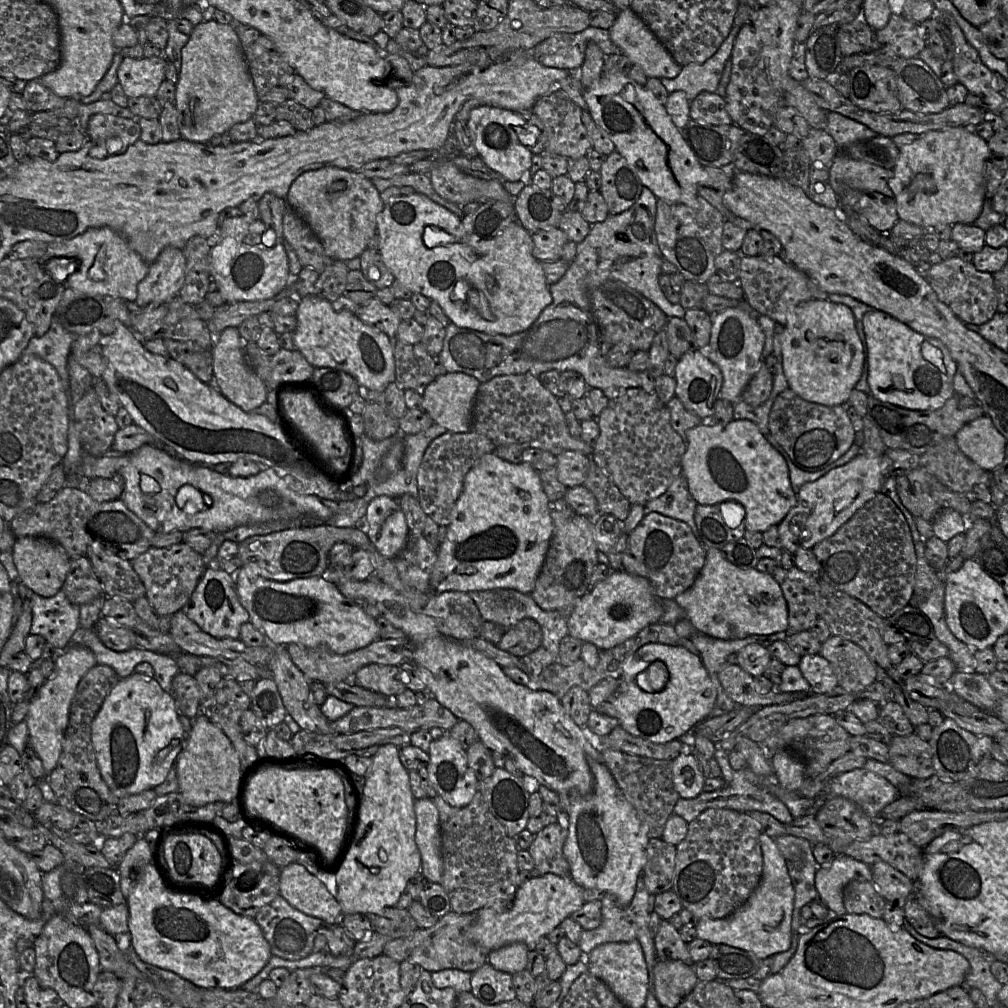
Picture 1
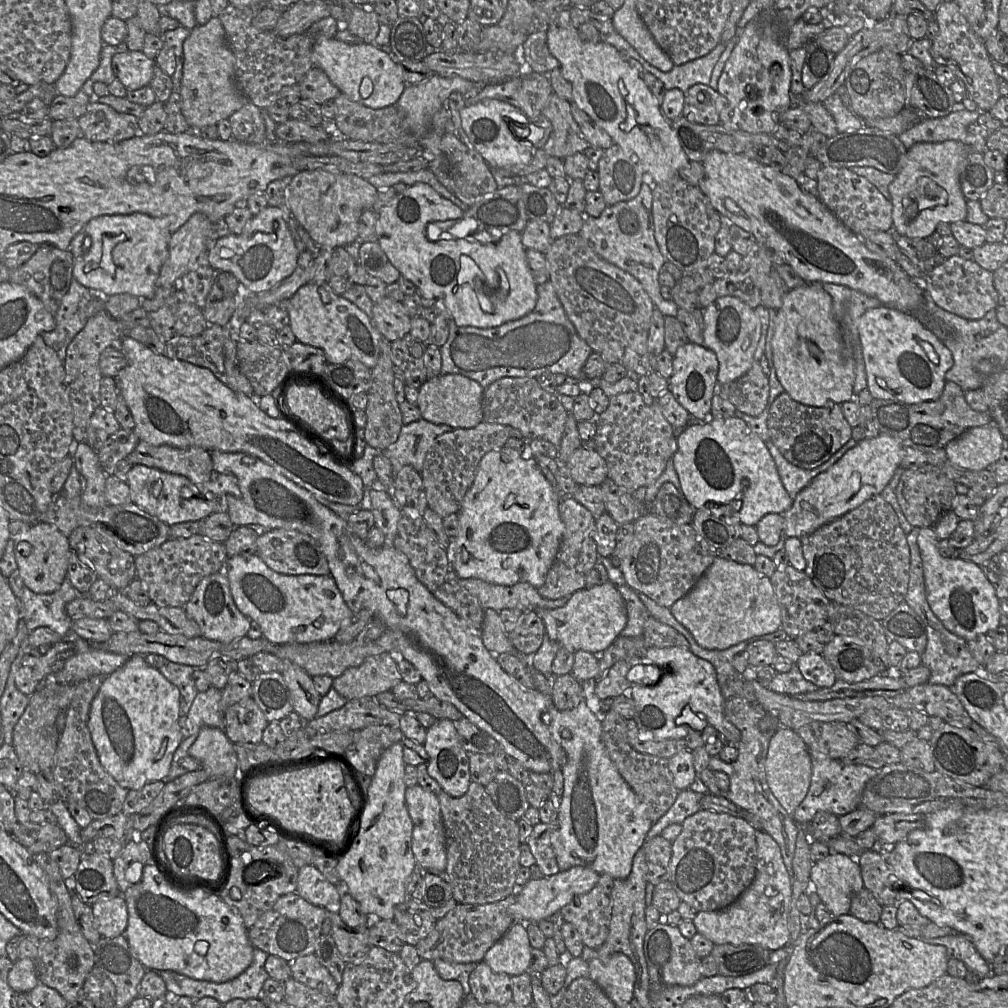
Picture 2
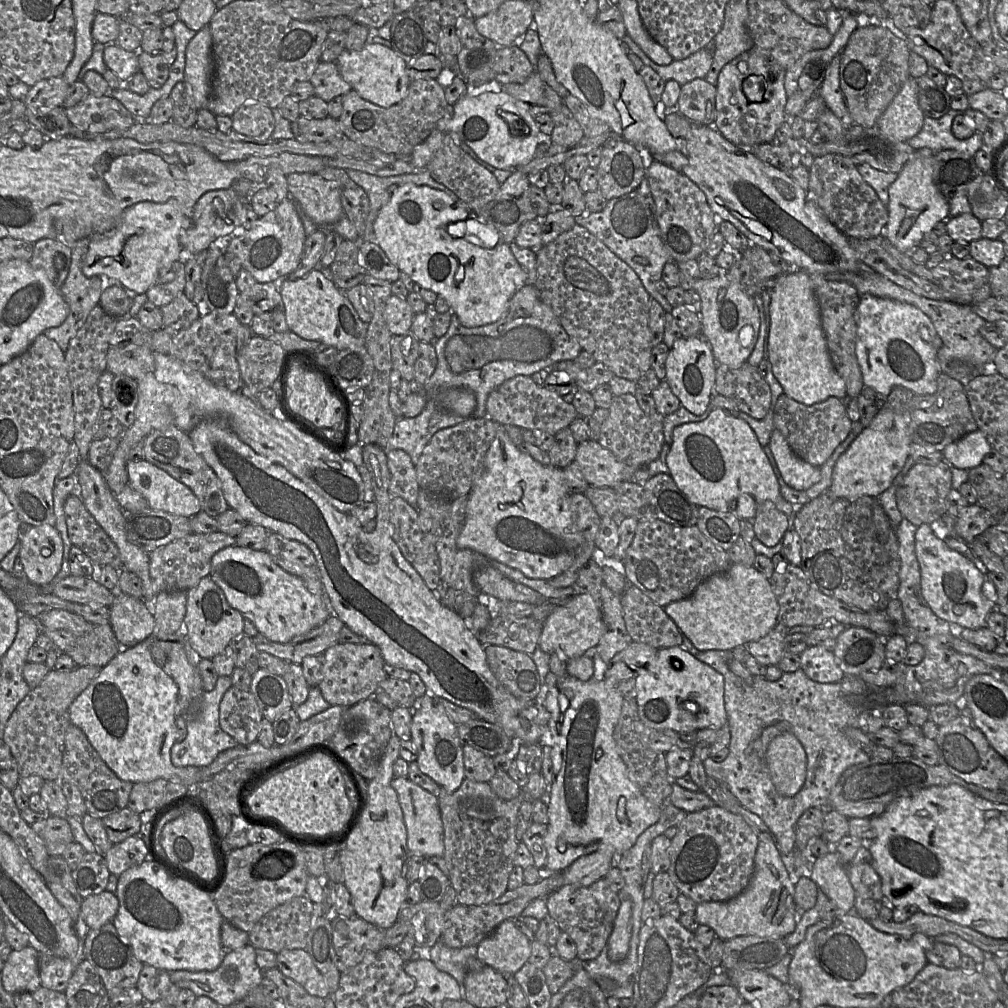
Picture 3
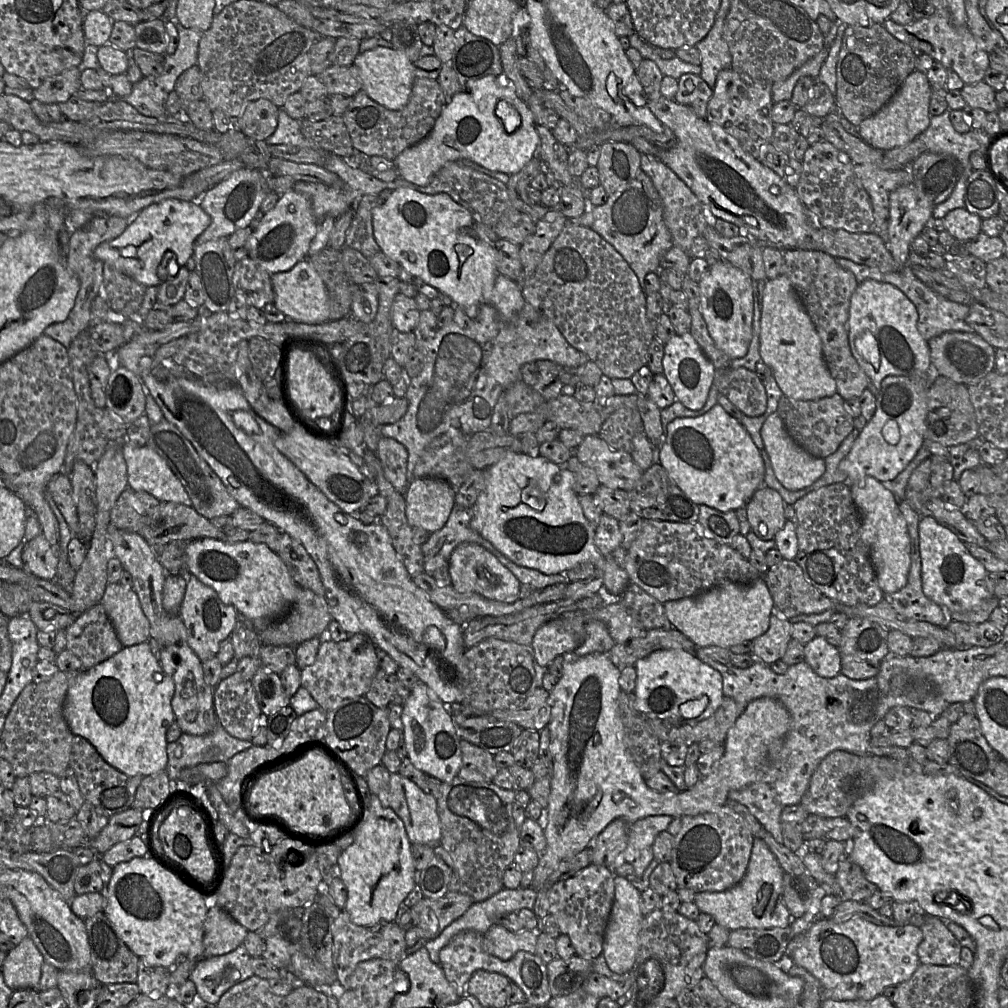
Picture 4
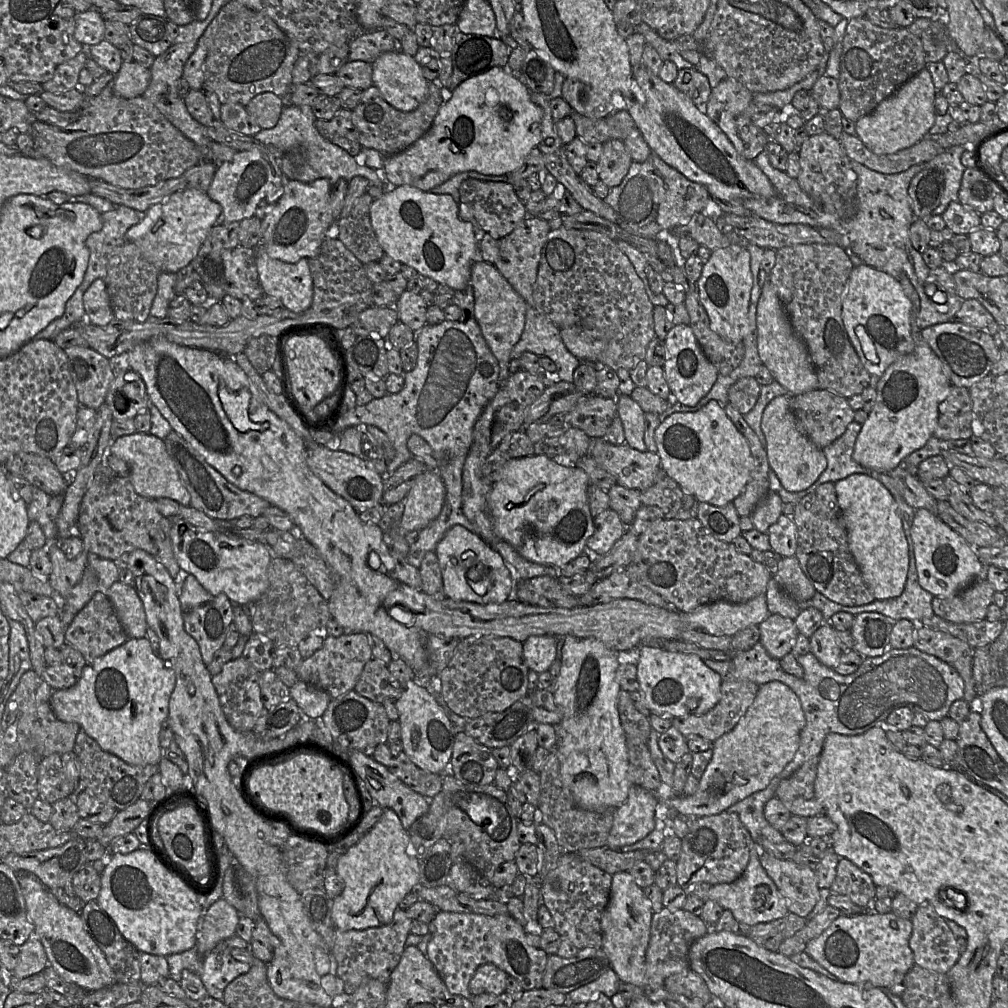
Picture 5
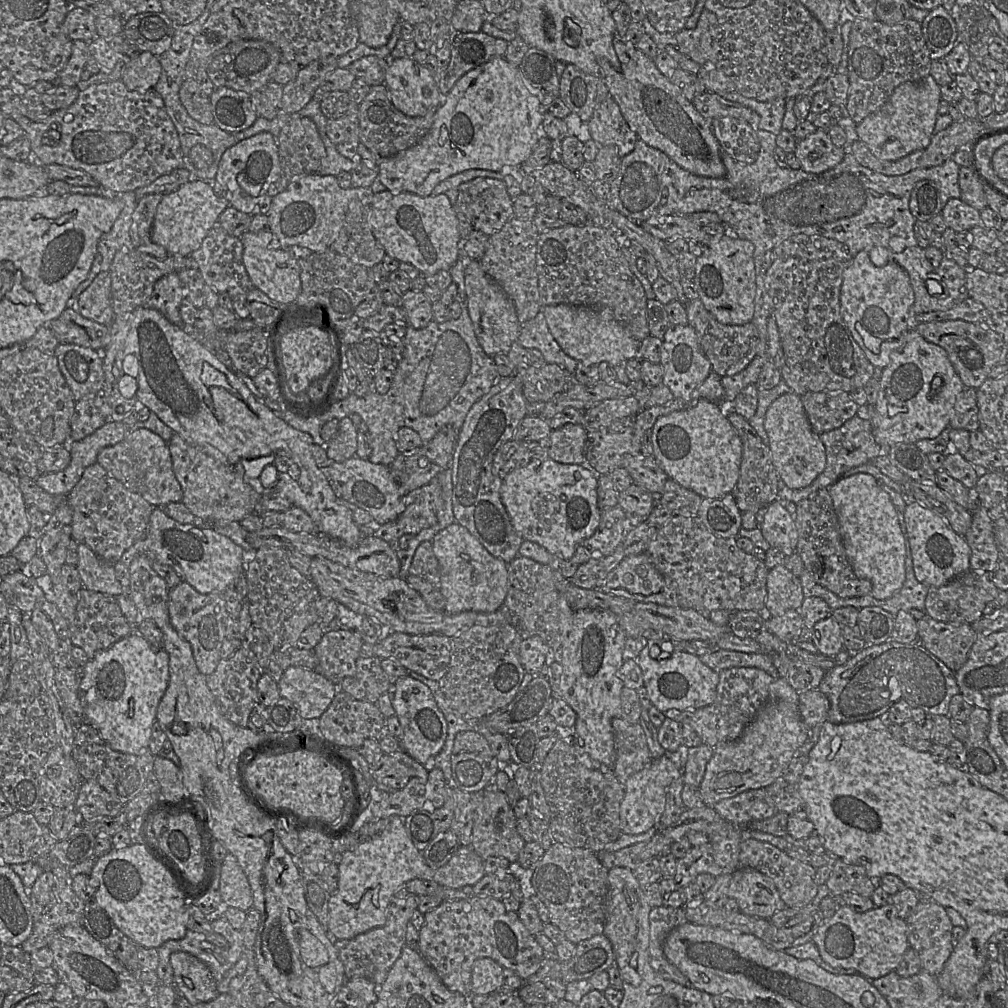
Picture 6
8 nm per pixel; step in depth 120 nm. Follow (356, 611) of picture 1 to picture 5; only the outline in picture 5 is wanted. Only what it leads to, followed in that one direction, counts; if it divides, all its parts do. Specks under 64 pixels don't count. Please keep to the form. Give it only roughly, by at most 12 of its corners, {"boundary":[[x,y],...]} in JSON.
{"boundary":[[171,519],[179,568],[210,594],[255,603],[267,545]]}

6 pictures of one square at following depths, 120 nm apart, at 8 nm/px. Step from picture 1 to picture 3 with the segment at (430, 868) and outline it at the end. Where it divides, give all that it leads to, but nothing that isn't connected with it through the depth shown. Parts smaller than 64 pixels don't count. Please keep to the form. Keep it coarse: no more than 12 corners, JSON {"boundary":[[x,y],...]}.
{"boundary":[[394,777],[411,854],[443,857],[437,797]]}

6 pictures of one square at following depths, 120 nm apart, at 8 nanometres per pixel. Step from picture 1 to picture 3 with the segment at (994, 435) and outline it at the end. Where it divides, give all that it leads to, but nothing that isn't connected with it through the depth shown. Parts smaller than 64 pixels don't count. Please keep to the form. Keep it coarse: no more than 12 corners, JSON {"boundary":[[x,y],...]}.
{"boundary":[[977,429],[941,452],[951,466],[970,470],[991,449]]}

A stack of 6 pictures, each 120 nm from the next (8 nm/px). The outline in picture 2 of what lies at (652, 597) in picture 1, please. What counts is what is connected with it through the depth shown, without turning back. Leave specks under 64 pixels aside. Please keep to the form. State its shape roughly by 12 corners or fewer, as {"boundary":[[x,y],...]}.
{"boundary":[[610,581],[536,609],[573,653],[604,652],[628,620]]}

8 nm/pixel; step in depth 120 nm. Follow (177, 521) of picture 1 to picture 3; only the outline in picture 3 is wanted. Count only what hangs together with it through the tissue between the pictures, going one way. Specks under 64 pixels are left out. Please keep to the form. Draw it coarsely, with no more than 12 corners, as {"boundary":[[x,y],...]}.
{"boundary":[[145,459],[128,462],[129,486],[150,509],[188,518],[191,489]]}

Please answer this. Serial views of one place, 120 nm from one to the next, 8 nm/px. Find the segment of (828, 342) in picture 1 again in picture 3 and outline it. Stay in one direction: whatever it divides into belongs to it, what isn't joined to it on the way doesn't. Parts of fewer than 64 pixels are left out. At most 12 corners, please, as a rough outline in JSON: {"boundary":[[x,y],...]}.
{"boundary":[[809,274],[770,290],[767,352],[784,394],[843,399]]}

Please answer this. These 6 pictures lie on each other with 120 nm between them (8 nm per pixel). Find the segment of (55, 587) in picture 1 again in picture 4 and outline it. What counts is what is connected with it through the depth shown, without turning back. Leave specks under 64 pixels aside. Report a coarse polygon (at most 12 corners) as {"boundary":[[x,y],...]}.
{"boundary":[[43,534],[22,552],[29,574],[54,580],[57,550]]}

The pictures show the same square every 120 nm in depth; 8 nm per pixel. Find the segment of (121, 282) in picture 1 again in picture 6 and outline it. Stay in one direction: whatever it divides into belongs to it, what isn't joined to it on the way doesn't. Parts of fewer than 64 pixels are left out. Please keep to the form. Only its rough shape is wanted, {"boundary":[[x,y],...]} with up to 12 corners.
{"boundary":[[202,179],[161,195],[153,240],[197,252],[229,203]]}

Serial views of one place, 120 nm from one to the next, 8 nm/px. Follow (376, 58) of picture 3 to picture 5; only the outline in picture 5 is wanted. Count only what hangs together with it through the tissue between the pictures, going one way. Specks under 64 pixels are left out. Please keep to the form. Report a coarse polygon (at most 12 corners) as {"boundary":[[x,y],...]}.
{"boundary":[[404,52],[372,63],[372,80],[394,108],[411,112],[429,91],[423,67]]}

